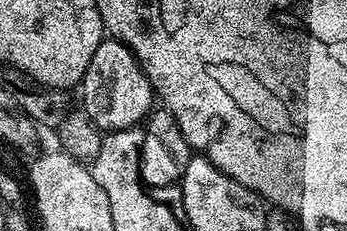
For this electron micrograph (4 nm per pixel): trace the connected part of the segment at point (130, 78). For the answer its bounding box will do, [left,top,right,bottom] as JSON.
[80,40,156,132]

